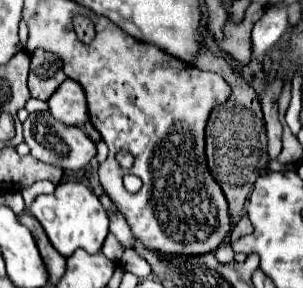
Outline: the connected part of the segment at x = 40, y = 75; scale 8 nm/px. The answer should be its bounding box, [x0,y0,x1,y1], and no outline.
[29,49,67,101]

